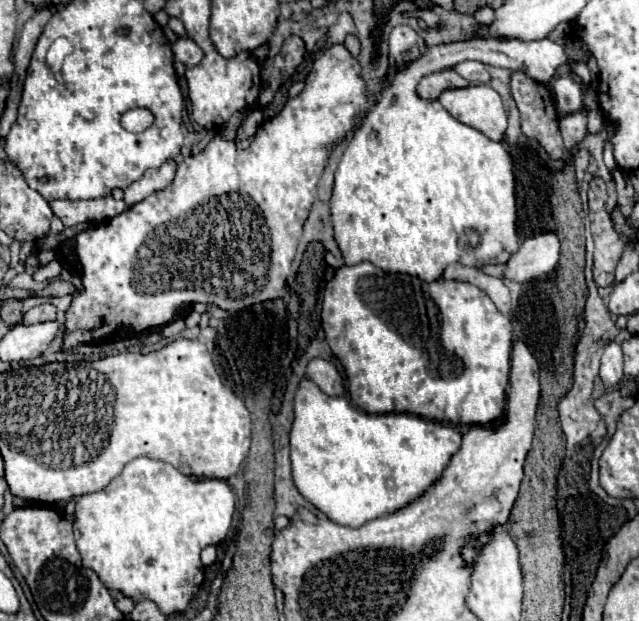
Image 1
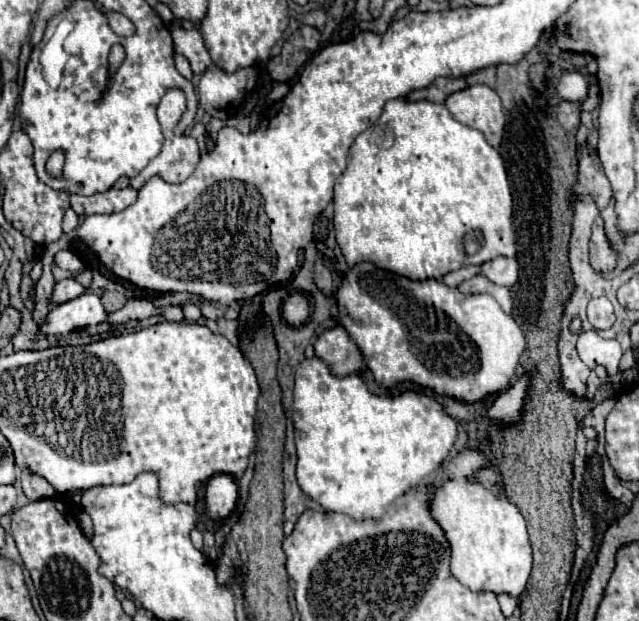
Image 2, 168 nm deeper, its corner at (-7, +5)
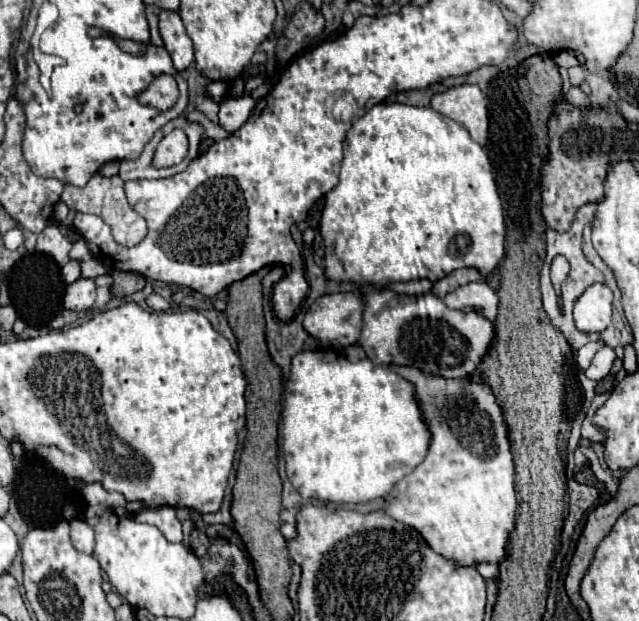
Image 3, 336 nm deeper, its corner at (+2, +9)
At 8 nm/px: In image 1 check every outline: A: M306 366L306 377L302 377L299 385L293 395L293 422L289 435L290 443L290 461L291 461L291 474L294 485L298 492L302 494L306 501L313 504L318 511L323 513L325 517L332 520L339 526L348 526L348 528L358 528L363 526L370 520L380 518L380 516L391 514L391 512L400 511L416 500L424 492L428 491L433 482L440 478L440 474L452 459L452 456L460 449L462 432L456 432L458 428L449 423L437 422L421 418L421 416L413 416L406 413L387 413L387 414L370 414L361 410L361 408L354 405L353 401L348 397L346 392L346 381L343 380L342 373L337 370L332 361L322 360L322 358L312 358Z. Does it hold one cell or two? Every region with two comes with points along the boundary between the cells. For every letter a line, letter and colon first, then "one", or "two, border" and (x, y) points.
A: two, border (306, 377), (309, 377), (330, 395), (346, 394)

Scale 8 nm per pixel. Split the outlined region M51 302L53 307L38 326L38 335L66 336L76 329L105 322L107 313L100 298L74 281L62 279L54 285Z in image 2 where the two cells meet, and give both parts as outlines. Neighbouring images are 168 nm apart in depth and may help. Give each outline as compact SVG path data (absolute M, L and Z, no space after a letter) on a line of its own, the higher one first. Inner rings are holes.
M73 278L62 279L62 281L58 281L57 284L54 285L51 302L53 306L61 305L61 303L84 295L85 292L85 288L83 288L80 283L77 283L77 281L74 281Z
M85 292L71 301L53 306L38 326L38 335L45 338L50 335L66 336L76 329L105 322L107 313L100 298L92 292Z

